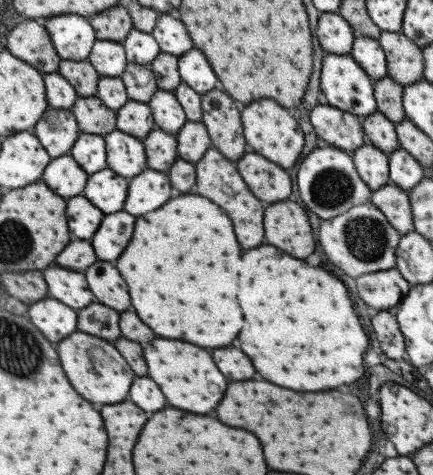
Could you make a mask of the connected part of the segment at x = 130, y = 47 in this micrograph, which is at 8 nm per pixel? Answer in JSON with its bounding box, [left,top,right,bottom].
[120,29,161,66]

